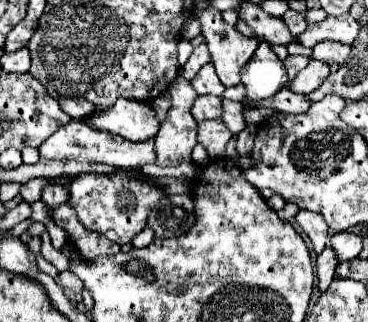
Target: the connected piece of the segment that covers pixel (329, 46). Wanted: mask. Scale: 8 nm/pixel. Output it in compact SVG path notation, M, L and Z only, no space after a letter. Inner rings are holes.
M320 41L316 47L314 47L314 59L318 61L324 61L328 65L342 65L350 55L350 45L344 45L344 43L338 43L338 41Z

